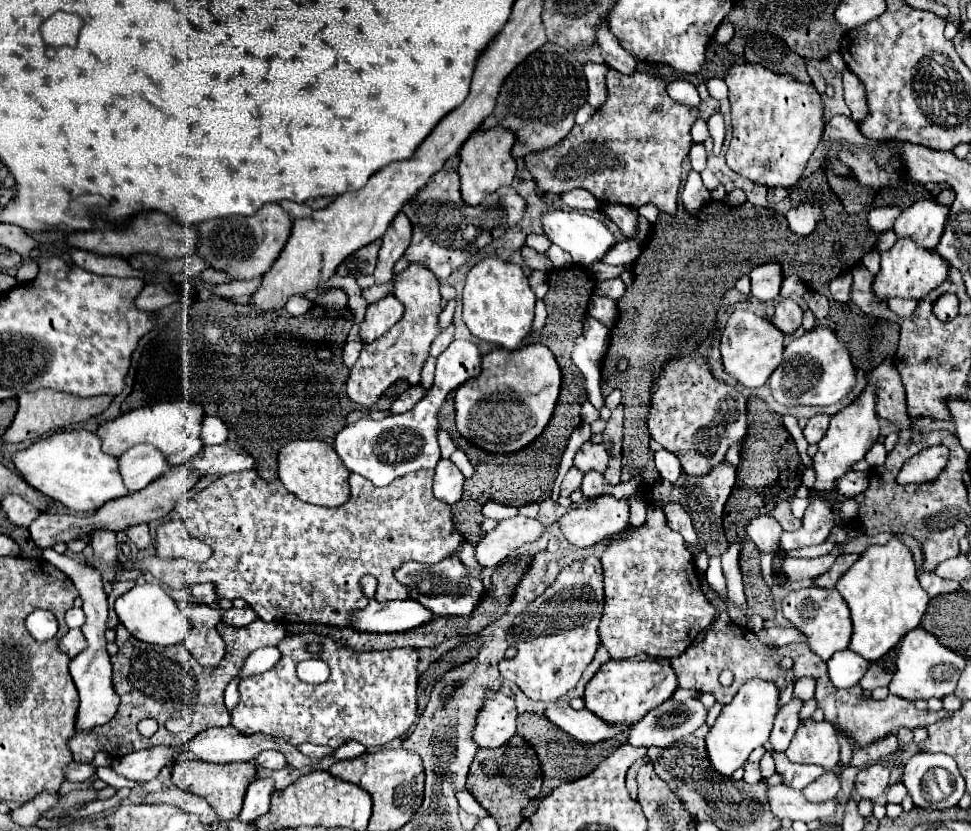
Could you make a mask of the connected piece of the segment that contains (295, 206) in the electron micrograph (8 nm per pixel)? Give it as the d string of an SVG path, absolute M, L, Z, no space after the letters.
M281 201L281 207L287 209L287 213L291 215L291 219L299 219L299 217L311 217L313 209L307 207L305 203L293 203L293 201Z

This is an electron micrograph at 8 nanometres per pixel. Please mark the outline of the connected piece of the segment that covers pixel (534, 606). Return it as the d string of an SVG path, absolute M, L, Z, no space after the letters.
M583 557L561 569L555 583L529 603L515 619L509 635L517 635L517 655L499 661L499 673L515 683L533 701L557 701L571 691L581 673L593 661L599 641L599 621L603 611L603 575L597 557Z

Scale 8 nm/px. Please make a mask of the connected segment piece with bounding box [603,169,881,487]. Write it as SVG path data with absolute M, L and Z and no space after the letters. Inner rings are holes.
M822 169L804 179L799 186L793 190L792 207L797 207L805 199L823 201L824 219L817 223L815 231L807 237L795 237L789 231L785 215L775 213L767 207L755 207L751 203L731 207L725 201L711 201L703 207L699 221L693 221L689 215L685 215L683 207L679 207L677 215L673 217L659 213L653 225L653 233L645 243L645 249L633 263L633 285L627 287L625 295L617 301L619 317L615 321L615 327L611 329L609 351L603 357L603 377L607 377L605 385L623 393L623 479L639 475L643 469L643 481L647 487L659 481L659 473L653 465L653 451L649 449L651 437L645 425L649 409L645 361L649 361L649 369L651 361L657 361L659 375L663 363L671 357L671 351L675 351L675 345L685 345L689 349L699 347L717 327L717 311L723 305L723 295L735 287L735 281L739 277L747 275L757 265L775 261L783 267L785 277L795 273L807 283L811 291L821 293L833 301L829 293L831 279L835 279L841 271L855 267L865 253L873 251L881 235L869 227L865 211L849 215L843 209L841 201L831 191ZM677 217L683 217L683 221L677 223ZM835 245L841 247L841 253L833 251ZM617 359L627 359L625 371L613 369Z

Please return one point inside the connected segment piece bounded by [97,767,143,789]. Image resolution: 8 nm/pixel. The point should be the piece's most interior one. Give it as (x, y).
(107, 774)

